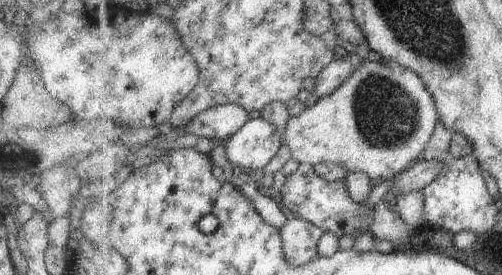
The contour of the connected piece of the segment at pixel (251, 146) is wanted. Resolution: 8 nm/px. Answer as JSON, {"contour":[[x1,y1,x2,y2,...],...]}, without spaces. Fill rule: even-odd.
{"contour":[[261,116,258,119,251,119,241,131,233,135,224,145,231,166,238,166,246,174,251,171,260,174,280,154,281,147,285,144,282,132]]}

